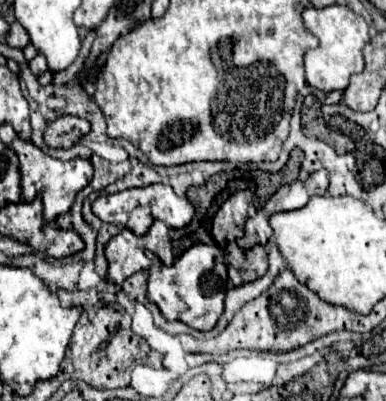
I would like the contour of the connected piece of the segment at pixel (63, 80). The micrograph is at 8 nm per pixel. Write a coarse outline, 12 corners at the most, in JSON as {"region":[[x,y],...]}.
{"region":[[95,30],[87,33],[77,59],[69,68],[53,74],[53,85],[75,80],[90,54]]}

